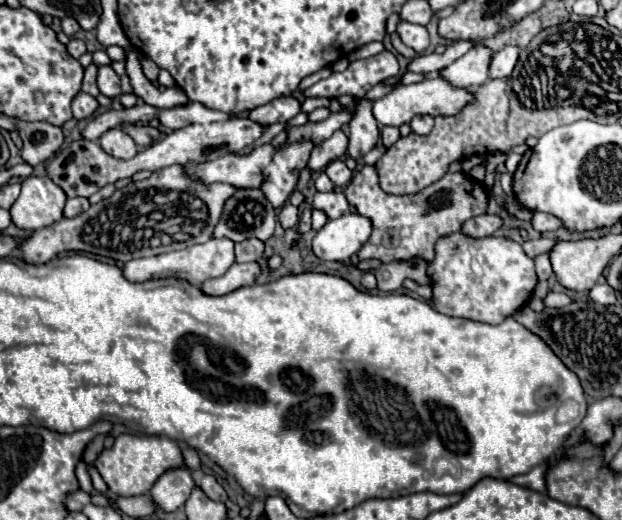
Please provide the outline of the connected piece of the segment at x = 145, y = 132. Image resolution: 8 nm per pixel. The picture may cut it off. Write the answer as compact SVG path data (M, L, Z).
M126 124L126 126L122 126L122 130L124 130L126 134L130 134L140 148L148 148L148 144L154 144L154 142L160 138L160 130L158 130L158 128L152 128L152 126Z

